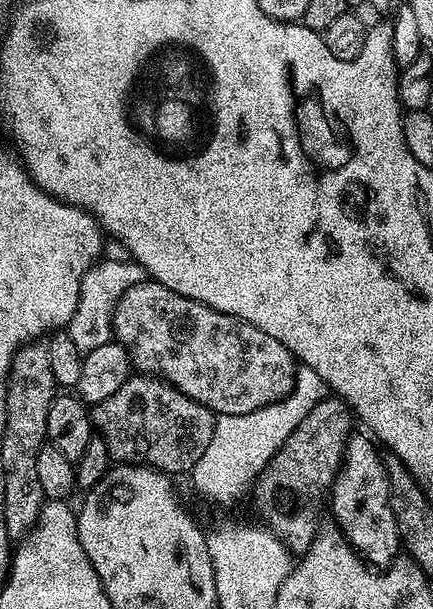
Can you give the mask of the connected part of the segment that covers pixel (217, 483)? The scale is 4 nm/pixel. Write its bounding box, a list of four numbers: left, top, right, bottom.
[192,366,326,504]

